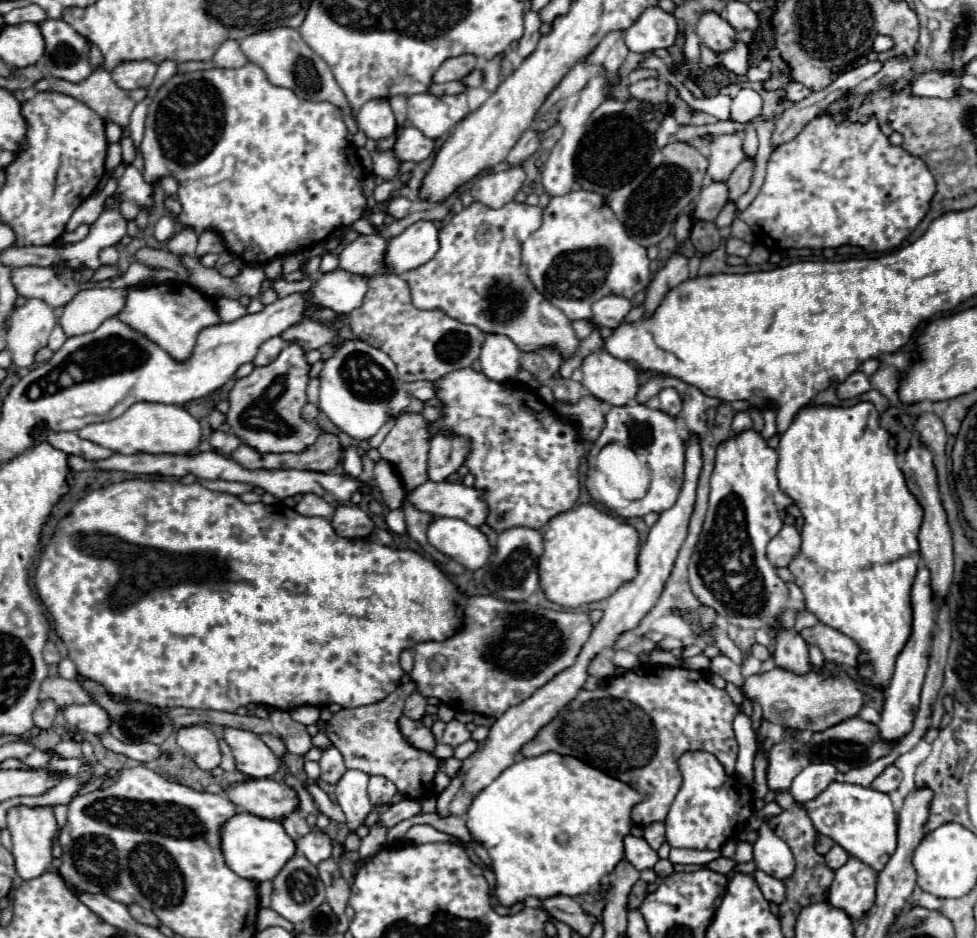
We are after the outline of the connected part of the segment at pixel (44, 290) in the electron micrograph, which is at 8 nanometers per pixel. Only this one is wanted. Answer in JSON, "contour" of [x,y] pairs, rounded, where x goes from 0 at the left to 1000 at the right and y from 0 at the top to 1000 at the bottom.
{"contour":[[[41,284],[14,286],[10,299],[20,316],[41,318],[55,328],[70,324],[84,307],[84,303],[76,301],[74,296]]]}

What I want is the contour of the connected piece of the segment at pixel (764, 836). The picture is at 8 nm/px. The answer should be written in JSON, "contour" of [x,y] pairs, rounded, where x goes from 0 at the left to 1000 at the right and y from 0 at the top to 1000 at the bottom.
{"contour":[[[786,878],[778,881],[778,891],[772,900],[770,917],[776,928],[780,928],[796,938],[802,938],[802,934],[811,934],[811,925],[813,925],[811,908],[809,908],[807,900],[802,900],[802,896],[798,896],[786,883]]]}

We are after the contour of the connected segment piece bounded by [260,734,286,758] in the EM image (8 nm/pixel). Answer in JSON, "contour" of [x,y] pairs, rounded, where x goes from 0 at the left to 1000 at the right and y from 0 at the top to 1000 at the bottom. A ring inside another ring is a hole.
{"contour":[[[266,785],[272,793],[274,793],[274,797],[285,806],[285,808],[289,808],[291,804],[293,804],[293,795],[291,795],[291,791],[287,789],[287,787],[282,787],[282,785]]]}

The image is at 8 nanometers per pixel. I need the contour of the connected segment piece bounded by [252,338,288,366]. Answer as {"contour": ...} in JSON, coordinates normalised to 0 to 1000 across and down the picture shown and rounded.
{"contour":[[[276,360],[276,362],[272,362],[272,365],[264,371],[262,382],[258,384],[260,390],[272,390],[272,388],[276,388],[276,386],[287,377],[287,373],[293,371],[293,369],[295,369],[295,365],[291,365],[289,360]]]}

